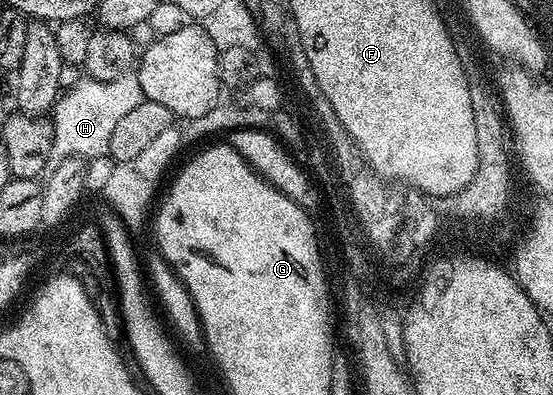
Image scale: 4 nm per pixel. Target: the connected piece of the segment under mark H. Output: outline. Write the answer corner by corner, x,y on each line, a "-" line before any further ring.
136,75
95,81
85,76
72,90
61,92
56,98
56,104
50,110
52,122
52,157
83,157
91,159
107,154
110,135
123,117
138,103
146,100
140,78

